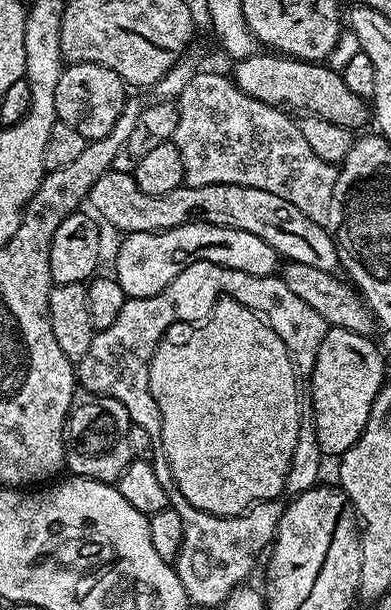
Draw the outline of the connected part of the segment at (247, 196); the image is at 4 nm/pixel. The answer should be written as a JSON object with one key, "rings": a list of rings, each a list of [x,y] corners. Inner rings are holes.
{"rings":[[[118,171],[106,172],[94,183],[88,197],[88,204],[89,207],[95,208],[93,211],[103,221],[106,219],[112,227],[119,228],[119,233],[163,232],[165,228],[175,228],[191,222],[223,224],[226,228],[248,230],[248,234],[256,234],[256,238],[264,238],[264,242],[268,242],[268,246],[272,246],[272,250],[276,250],[279,257],[285,258],[287,261],[295,260],[301,264],[316,266],[316,270],[324,270],[325,272],[334,272],[339,267],[340,253],[331,229],[329,232],[315,217],[304,214],[304,210],[292,206],[292,202],[287,202],[286,199],[278,197],[277,194],[268,194],[268,190],[256,190],[235,184],[209,184],[199,188],[183,186],[163,196],[149,196],[144,194],[144,190],[140,190],[140,186],[136,186],[134,177],[129,171]]]}

